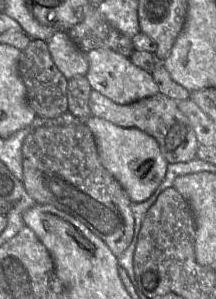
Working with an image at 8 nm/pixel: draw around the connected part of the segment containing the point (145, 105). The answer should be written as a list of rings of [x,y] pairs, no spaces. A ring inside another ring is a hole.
[[[91,90],[89,97],[91,116],[105,119],[117,126],[136,128],[152,136],[168,164],[185,163],[196,158],[198,145],[189,119],[180,111],[177,102],[160,93],[138,101],[121,105],[114,103],[101,93]]]

